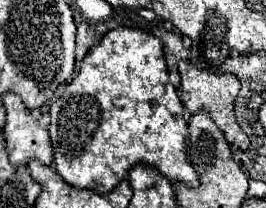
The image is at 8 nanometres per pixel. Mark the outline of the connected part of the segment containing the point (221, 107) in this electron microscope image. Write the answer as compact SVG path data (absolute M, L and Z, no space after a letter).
M180 60L178 62L178 72L180 72L180 90L182 90L182 102L186 106L186 110L190 114L198 112L200 108L206 108L212 116L212 120L216 122L216 126L224 132L224 138L240 148L240 150L248 150L250 146L250 140L248 136L240 130L238 122L236 122L236 116L234 116L234 100L236 100L236 94L240 90L240 82L234 74L230 72L210 72L210 70L202 70L202 68L196 68L194 64L190 64L188 60Z

